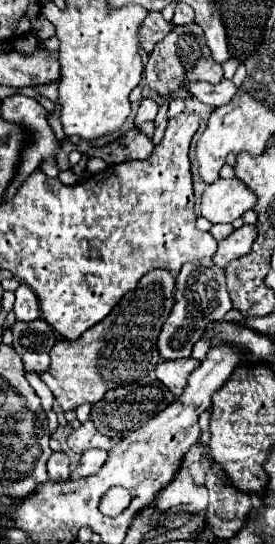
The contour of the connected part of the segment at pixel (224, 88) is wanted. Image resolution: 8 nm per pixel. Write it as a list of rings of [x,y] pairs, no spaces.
[[[223,78],[223,80],[217,82],[217,84],[209,84],[209,82],[187,82],[187,84],[185,84],[185,90],[187,90],[193,98],[197,98],[199,102],[209,104],[209,106],[213,106],[213,108],[219,108],[219,106],[223,106],[223,104],[229,104],[231,98],[233,98],[235,92],[237,92],[237,88],[233,86],[233,82],[227,80],[227,78]]]

